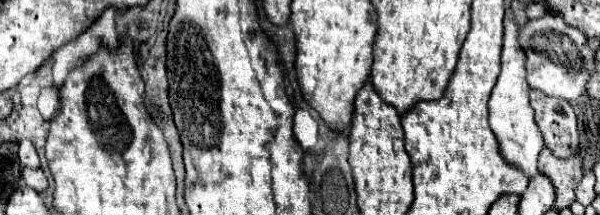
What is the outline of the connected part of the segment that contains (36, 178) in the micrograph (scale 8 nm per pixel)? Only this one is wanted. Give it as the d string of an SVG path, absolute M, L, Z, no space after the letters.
M25 167L23 173L21 173L21 177L23 177L25 185L31 187L31 189L35 189L37 193L45 191L45 187L47 187L47 179L45 179L45 175L43 175L41 169L27 169Z

